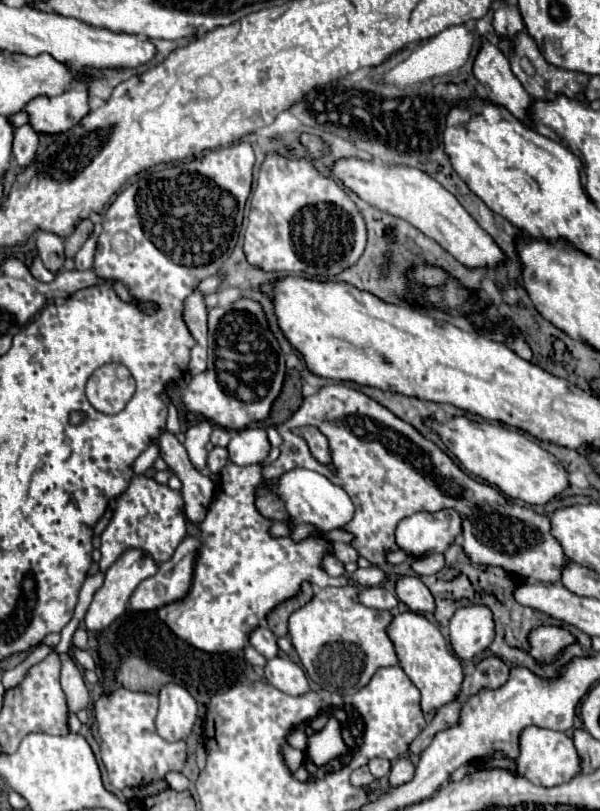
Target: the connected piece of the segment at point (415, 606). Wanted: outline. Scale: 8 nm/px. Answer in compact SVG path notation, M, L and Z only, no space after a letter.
M406 576L406 578L398 580L396 592L398 592L398 598L412 612L418 612L424 616L434 614L434 596L430 594L430 590L426 590L426 586L420 582L418 576Z

